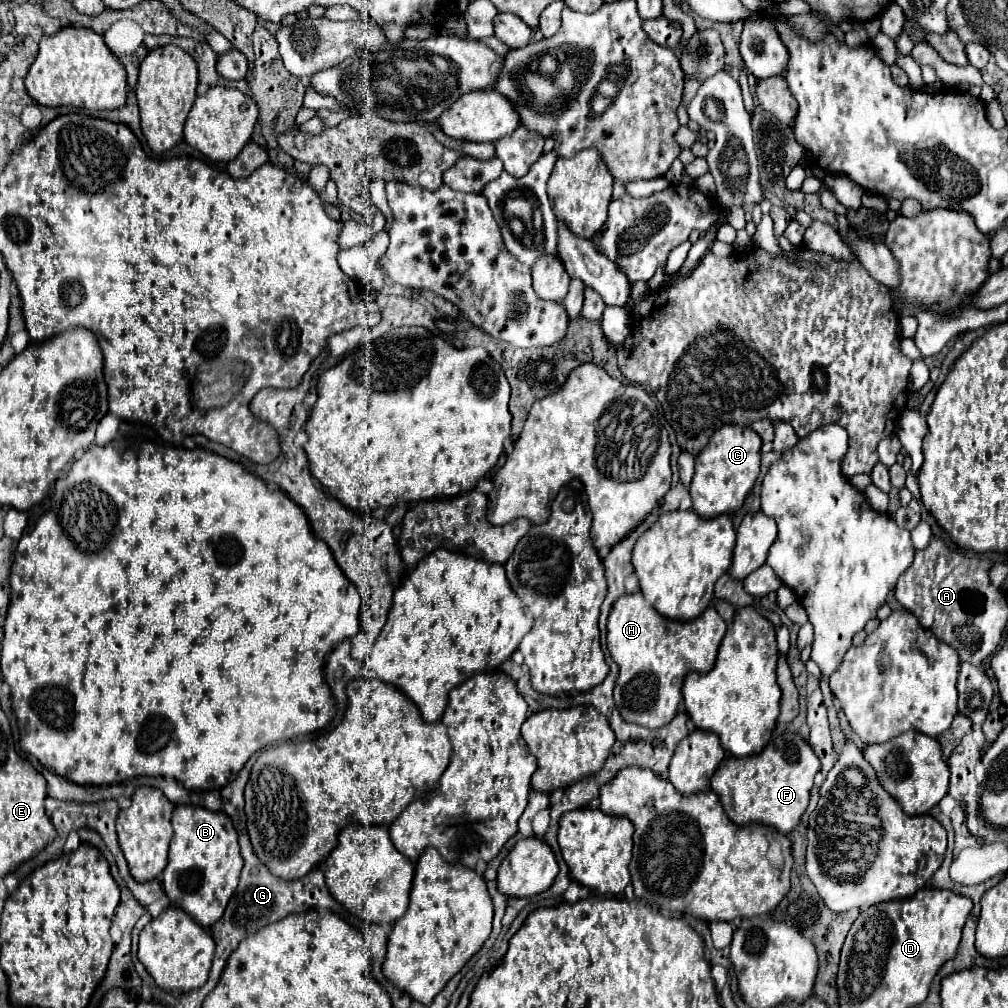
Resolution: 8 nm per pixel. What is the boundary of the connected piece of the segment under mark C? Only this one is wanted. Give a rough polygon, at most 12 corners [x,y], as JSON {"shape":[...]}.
{"shape":[[724,425],[696,455],[692,507],[712,519],[742,507],[762,439]]}

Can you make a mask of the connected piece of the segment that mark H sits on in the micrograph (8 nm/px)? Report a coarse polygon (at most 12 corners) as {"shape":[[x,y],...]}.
{"shape":[[620,597],[608,649],[624,721],[668,725],[684,677],[714,667],[726,621],[712,605],[670,621]]}

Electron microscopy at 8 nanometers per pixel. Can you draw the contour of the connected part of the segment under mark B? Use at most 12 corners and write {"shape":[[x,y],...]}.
{"shape":[[174,809],[162,887],[208,929],[242,869],[226,813]]}

